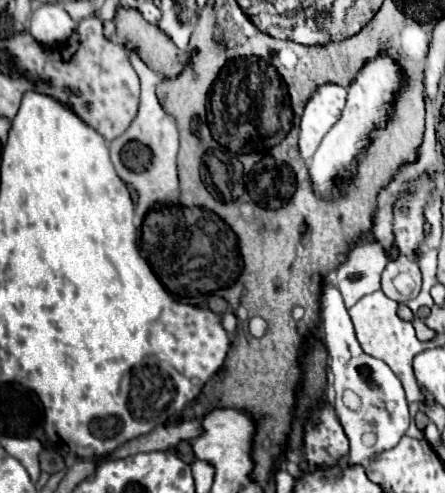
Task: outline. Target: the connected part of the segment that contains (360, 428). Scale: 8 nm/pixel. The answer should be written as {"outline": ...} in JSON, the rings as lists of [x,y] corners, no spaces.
{"outline":[[[328,275],[320,279],[320,315],[324,323],[326,349],[330,351],[328,377],[334,389],[334,409],[346,437],[350,439],[348,463],[366,463],[374,453],[396,447],[402,439],[402,433],[406,433],[410,415],[404,389],[400,379],[392,373],[392,369],[388,369],[384,361],[374,359],[360,349],[342,295]]]}

